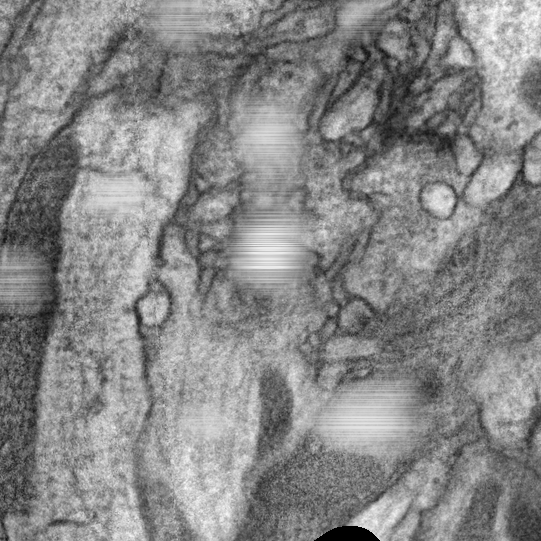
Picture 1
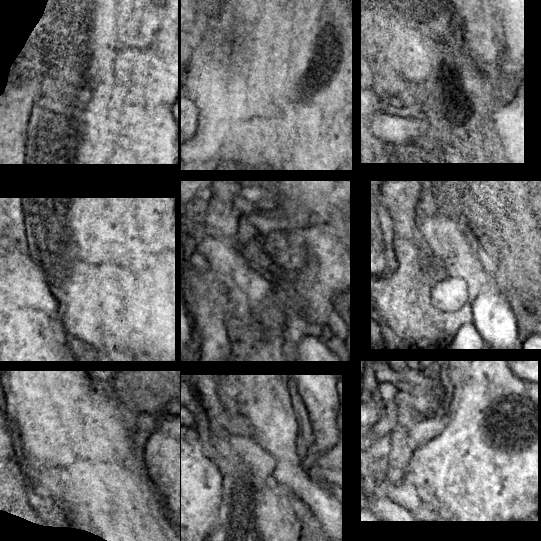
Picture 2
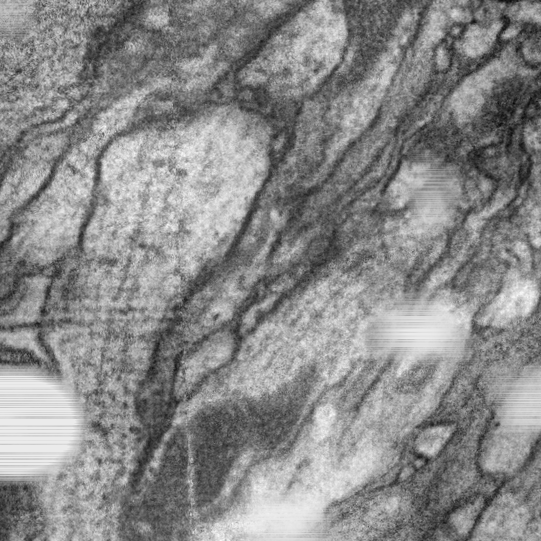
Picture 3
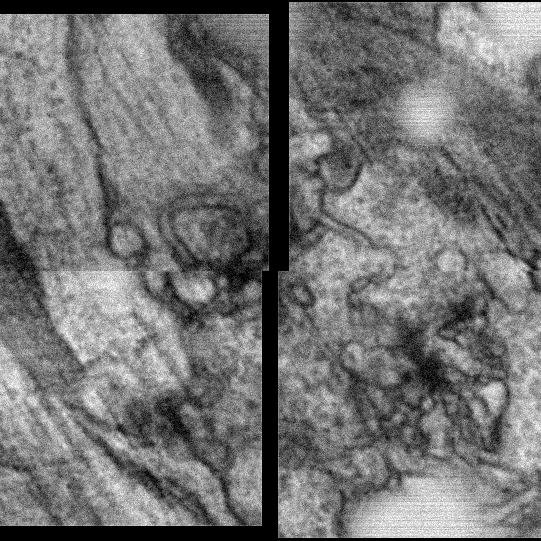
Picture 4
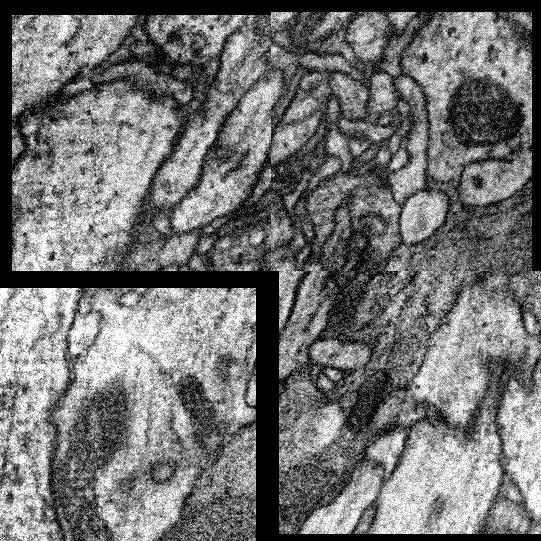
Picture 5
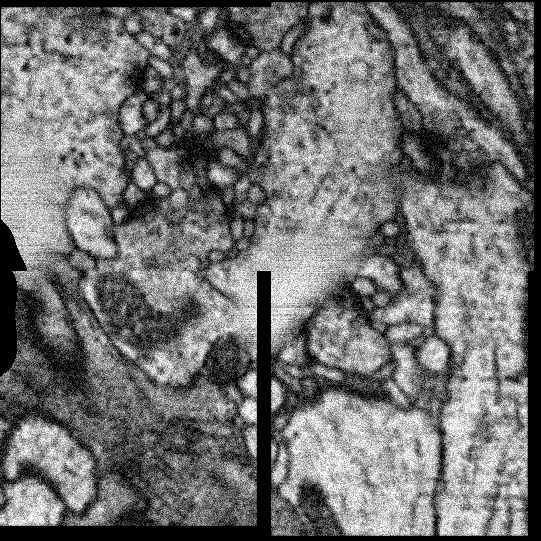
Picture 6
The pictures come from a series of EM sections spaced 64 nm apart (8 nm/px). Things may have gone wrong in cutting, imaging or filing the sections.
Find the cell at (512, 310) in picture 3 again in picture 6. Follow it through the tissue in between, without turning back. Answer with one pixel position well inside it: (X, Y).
(88, 222)

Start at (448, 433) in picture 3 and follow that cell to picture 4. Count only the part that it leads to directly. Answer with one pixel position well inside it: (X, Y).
(306, 145)

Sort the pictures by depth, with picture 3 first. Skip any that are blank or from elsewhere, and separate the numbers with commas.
3, 5, 2, 1, 4, 6

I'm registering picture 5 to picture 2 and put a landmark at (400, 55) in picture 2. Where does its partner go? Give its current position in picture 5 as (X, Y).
(309, 424)

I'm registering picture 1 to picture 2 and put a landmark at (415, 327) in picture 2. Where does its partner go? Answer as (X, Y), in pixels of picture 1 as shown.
(413, 158)

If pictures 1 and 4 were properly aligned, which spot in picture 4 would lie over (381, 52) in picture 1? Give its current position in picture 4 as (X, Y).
(419, 416)

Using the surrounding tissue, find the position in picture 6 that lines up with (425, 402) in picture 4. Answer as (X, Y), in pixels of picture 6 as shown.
(201, 127)

